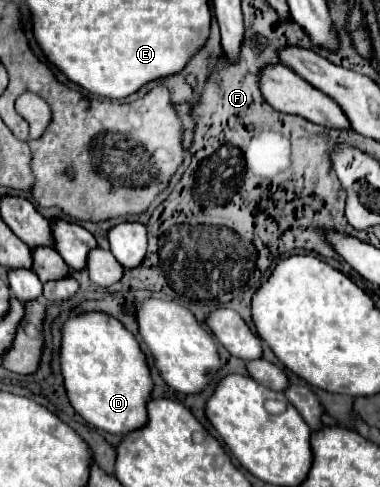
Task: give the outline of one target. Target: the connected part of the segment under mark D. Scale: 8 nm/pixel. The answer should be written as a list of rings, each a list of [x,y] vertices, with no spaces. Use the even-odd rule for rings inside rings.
[[[94,311],[68,319],[62,335],[60,361],[68,399],[76,413],[90,425],[108,433],[128,435],[148,423],[146,403],[154,389],[150,367],[136,335],[116,317]]]

